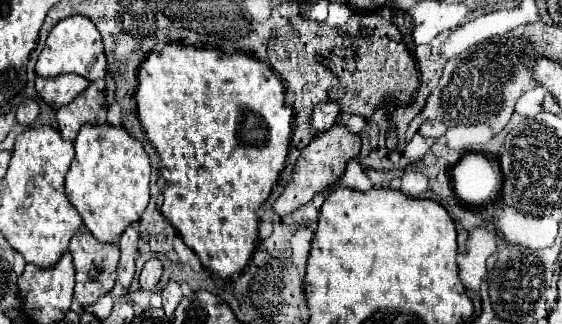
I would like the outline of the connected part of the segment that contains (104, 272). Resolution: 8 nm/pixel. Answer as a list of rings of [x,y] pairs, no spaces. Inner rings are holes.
[[[80,228],[76,232],[76,236],[70,240],[70,254],[74,256],[74,266],[76,266],[74,300],[78,300],[82,306],[90,306],[100,296],[104,296],[112,290],[112,286],[116,282],[116,266],[120,260],[120,248],[118,248],[118,244],[98,242],[86,228]]]

